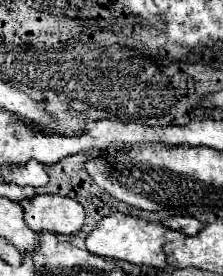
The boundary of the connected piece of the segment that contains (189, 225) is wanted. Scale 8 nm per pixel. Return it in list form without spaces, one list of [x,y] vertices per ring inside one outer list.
[[[168,216],[168,218],[164,218],[160,224],[166,226],[166,228],[170,228],[170,230],[184,232],[184,234],[188,234],[188,236],[196,234],[196,232],[202,228],[202,224],[200,224],[196,218],[192,218],[192,216]]]

